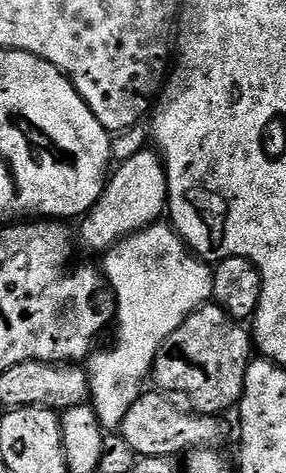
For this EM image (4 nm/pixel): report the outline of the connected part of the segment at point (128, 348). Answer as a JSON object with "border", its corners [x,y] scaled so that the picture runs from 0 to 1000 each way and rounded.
{"border":[[[538,474],[503,486],[427,503],[388,529],[364,531],[367,562],[360,577],[381,590],[381,607],[409,630],[409,725],[385,740],[343,738],[311,751],[304,780],[311,786],[311,837],[332,879],[346,879],[353,901],[374,913],[420,911],[430,879],[458,871],[458,854],[500,829],[493,816],[524,797],[535,763],[584,710],[626,693],[682,658],[720,645],[745,628],[745,573],[734,556],[699,554],[692,539],[647,518],[601,476]]]}

